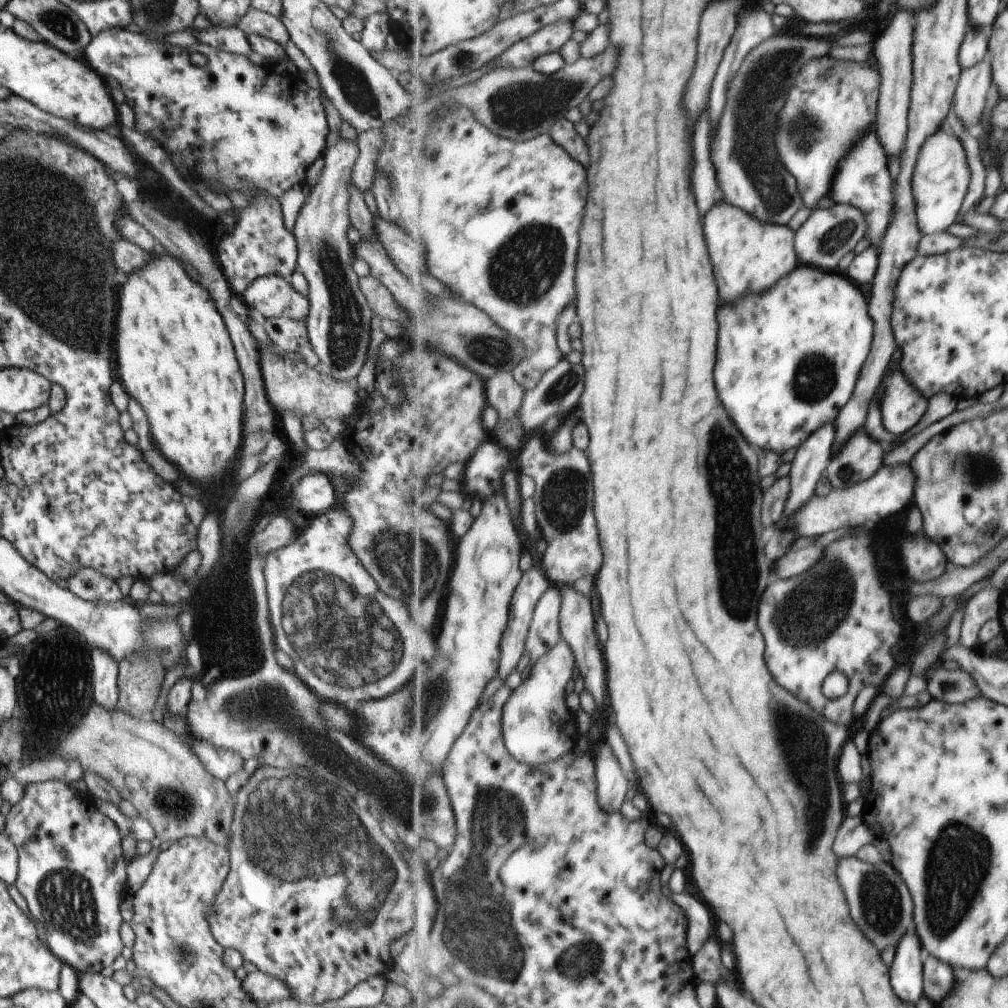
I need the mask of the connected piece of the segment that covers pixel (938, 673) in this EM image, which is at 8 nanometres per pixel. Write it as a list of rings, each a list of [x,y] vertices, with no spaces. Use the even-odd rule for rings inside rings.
[[[940,662],[938,664],[939,668],[931,668],[927,672],[929,693],[933,694],[931,698],[951,704],[963,704],[982,694],[979,685],[969,671],[961,668],[949,670],[949,668],[941,667]]]

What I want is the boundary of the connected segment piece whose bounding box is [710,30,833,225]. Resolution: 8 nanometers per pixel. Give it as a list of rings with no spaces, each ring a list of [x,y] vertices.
[[[779,31],[773,38],[753,48],[737,72],[727,92],[727,104],[710,139],[710,155],[716,168],[720,194],[735,206],[745,209],[763,222],[786,225],[803,208],[804,198],[793,176],[777,154],[777,120],[785,108],[795,76],[815,58],[827,56],[833,42],[825,38],[791,36]]]

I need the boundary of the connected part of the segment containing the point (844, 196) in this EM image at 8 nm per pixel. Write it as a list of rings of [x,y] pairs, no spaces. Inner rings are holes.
[[[877,132],[869,134],[857,150],[852,150],[849,158],[841,162],[841,174],[837,174],[837,186],[833,186],[829,198],[835,203],[850,204],[860,208],[868,218],[869,228],[865,237],[870,239],[871,245],[882,246],[883,238],[892,222],[893,212],[893,180],[887,168],[887,152],[879,142]]]

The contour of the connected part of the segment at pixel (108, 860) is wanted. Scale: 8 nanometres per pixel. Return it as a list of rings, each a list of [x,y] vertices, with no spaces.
[[[50,780],[24,788],[19,801],[9,807],[2,831],[16,848],[18,869],[15,888],[23,896],[33,920],[43,928],[50,952],[79,972],[99,973],[105,966],[111,966],[113,958],[121,952],[119,905],[127,890],[127,862],[121,853],[121,838],[113,821],[103,815],[87,795],[75,796],[68,783]]]

